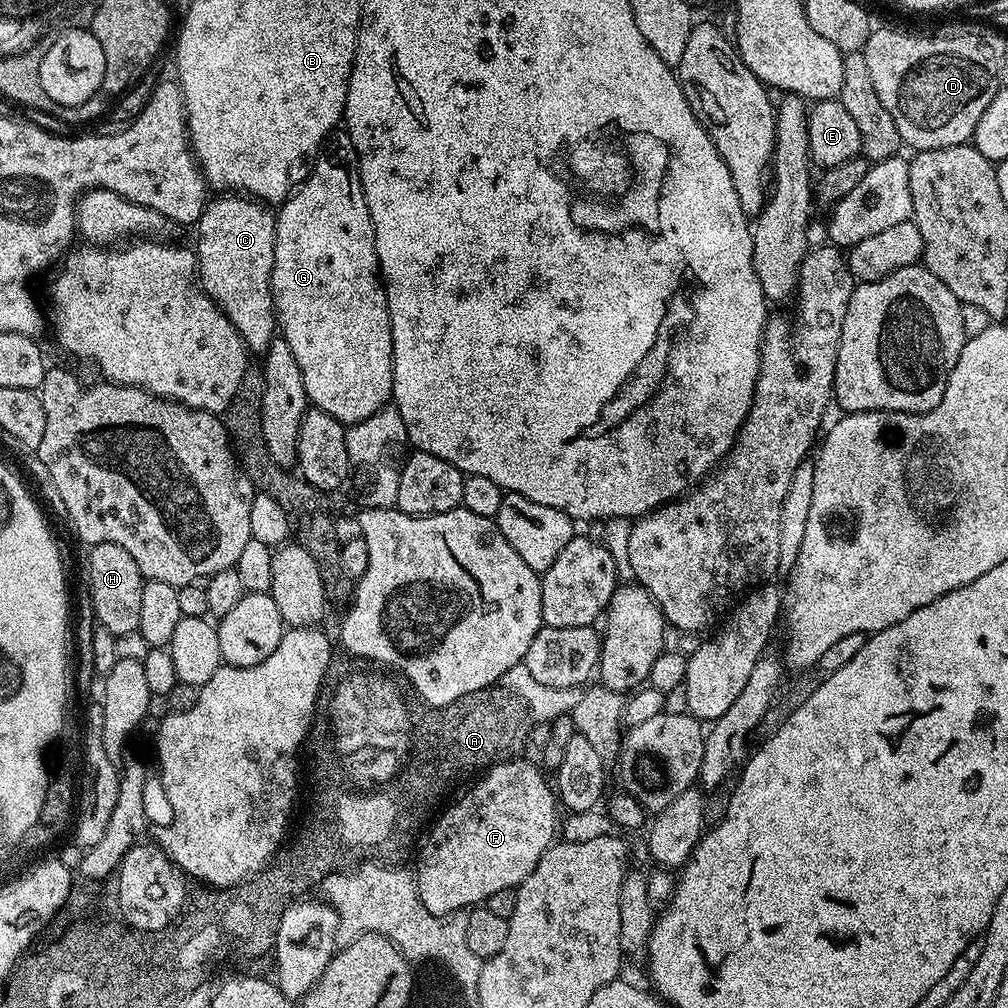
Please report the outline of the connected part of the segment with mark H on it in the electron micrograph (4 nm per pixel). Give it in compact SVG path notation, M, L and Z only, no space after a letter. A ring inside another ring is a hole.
M114 542L93 544L87 551L88 596L92 599L92 612L96 615L95 623L101 628L110 630L110 634L116 637L137 631L140 627L138 617L142 611L142 586L145 581L142 570L138 570L138 562L134 562L134 558L130 558L127 550L122 550L122 546L114 546Z

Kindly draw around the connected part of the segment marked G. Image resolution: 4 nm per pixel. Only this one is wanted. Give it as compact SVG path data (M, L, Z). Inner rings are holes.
M336 130L320 149L303 184L279 205L272 299L282 338L298 358L311 407L351 426L389 407L392 398L392 323L376 253L376 231L360 181L360 159L347 131Z

